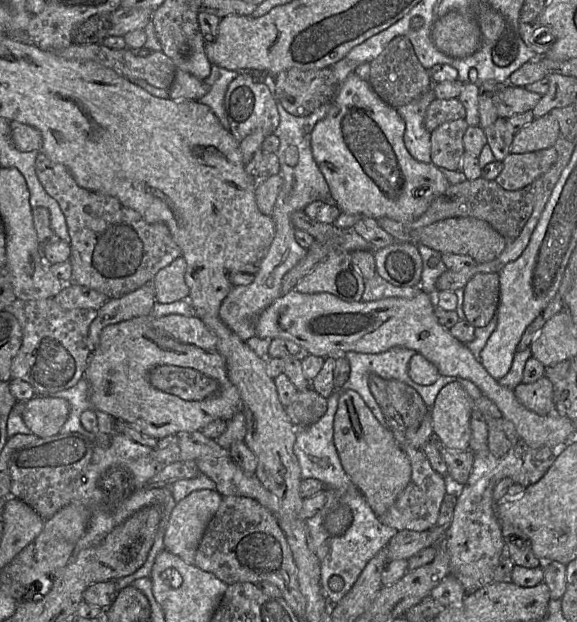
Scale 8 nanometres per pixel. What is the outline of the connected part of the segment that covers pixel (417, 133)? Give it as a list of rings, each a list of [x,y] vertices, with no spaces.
[[[431,79],[428,90],[417,101],[396,108],[405,121],[404,144],[412,157],[423,163],[432,162],[430,132],[426,129],[424,120],[434,95],[434,83]]]

